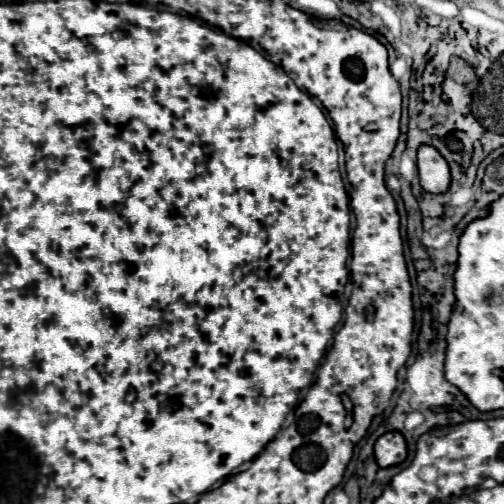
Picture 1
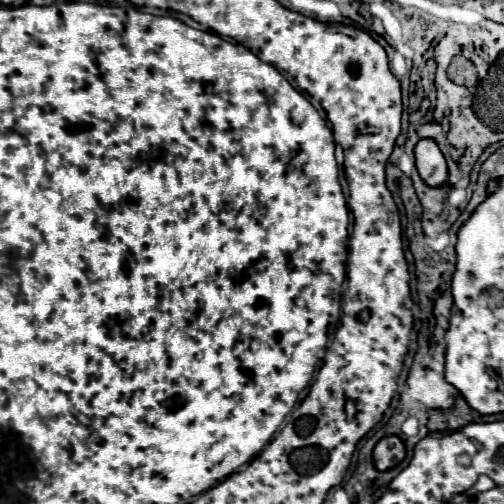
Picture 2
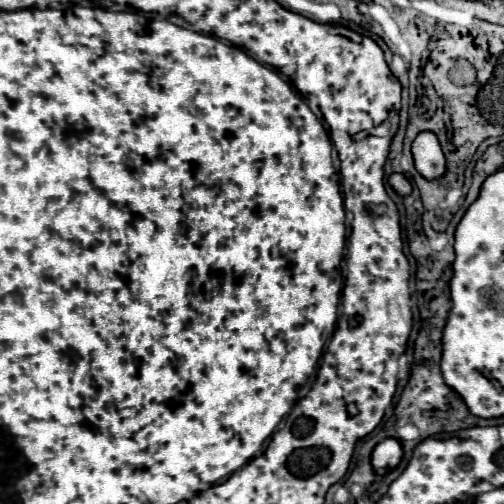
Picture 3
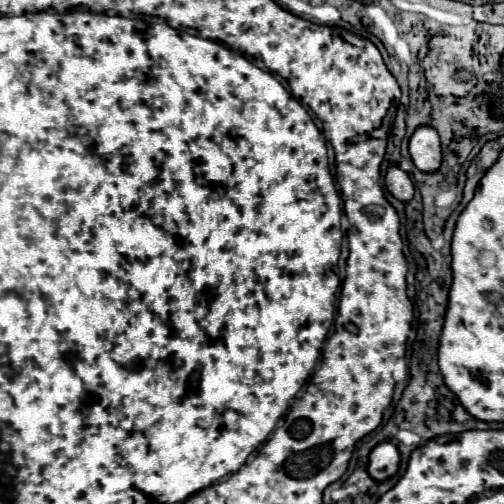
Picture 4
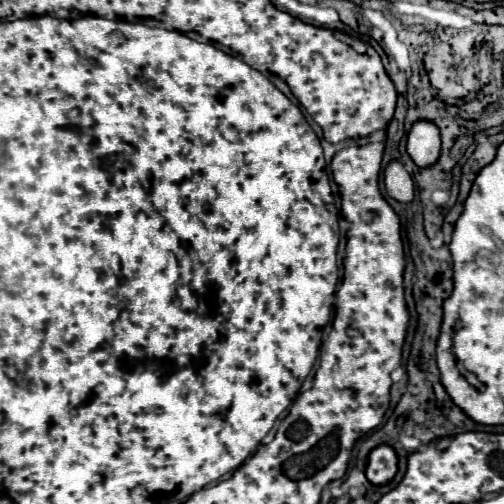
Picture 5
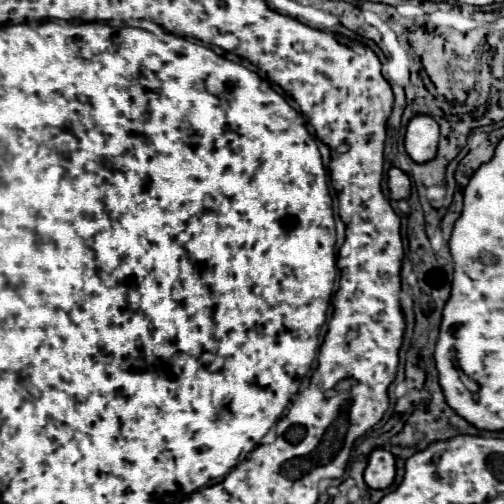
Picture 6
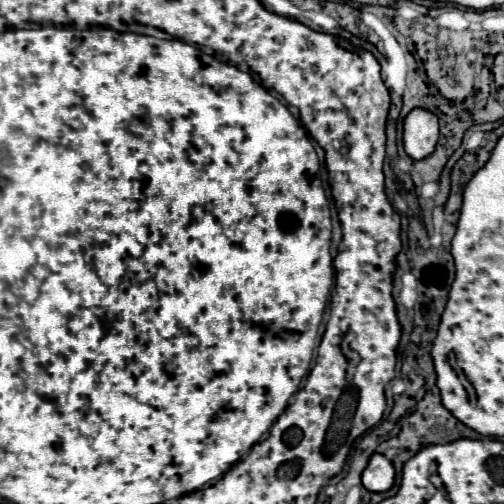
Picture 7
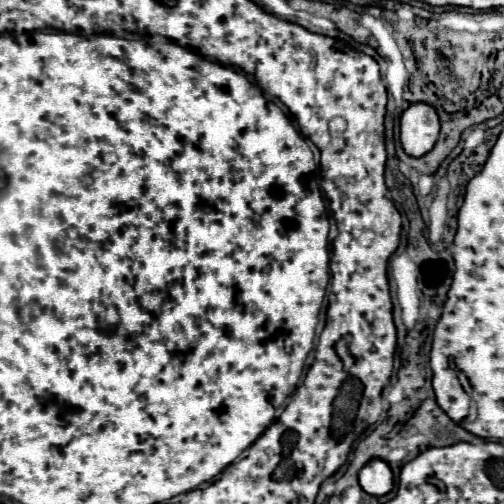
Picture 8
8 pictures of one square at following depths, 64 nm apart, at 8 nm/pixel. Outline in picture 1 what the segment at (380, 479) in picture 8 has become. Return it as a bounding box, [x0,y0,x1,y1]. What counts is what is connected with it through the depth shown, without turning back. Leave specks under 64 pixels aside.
[374,432,408,468]

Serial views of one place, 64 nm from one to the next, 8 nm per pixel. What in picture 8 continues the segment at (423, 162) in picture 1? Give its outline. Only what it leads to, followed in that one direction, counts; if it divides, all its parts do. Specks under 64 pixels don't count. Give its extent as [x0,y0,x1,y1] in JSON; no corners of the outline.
[400,102,438,158]

